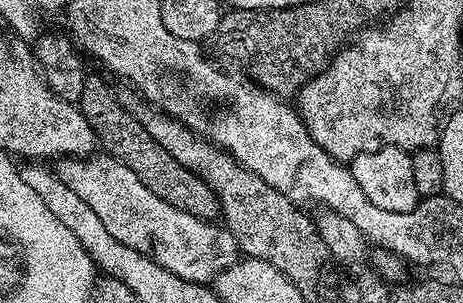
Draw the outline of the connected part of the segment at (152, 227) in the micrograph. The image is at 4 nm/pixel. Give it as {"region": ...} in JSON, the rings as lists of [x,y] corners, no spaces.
{"region":[[[63,157],[54,164],[53,170],[77,197],[81,197],[81,201],[85,201],[85,205],[89,205],[89,209],[93,209],[93,213],[97,213],[97,217],[101,217],[105,229],[109,229],[109,234],[117,237],[121,245],[137,249],[137,253],[157,261],[161,269],[185,277],[185,281],[204,285],[214,281],[222,271],[229,269],[229,265],[239,262],[239,246],[226,226],[198,219],[193,213],[169,205],[169,201],[141,185],[141,177],[119,159],[95,158]]]}

